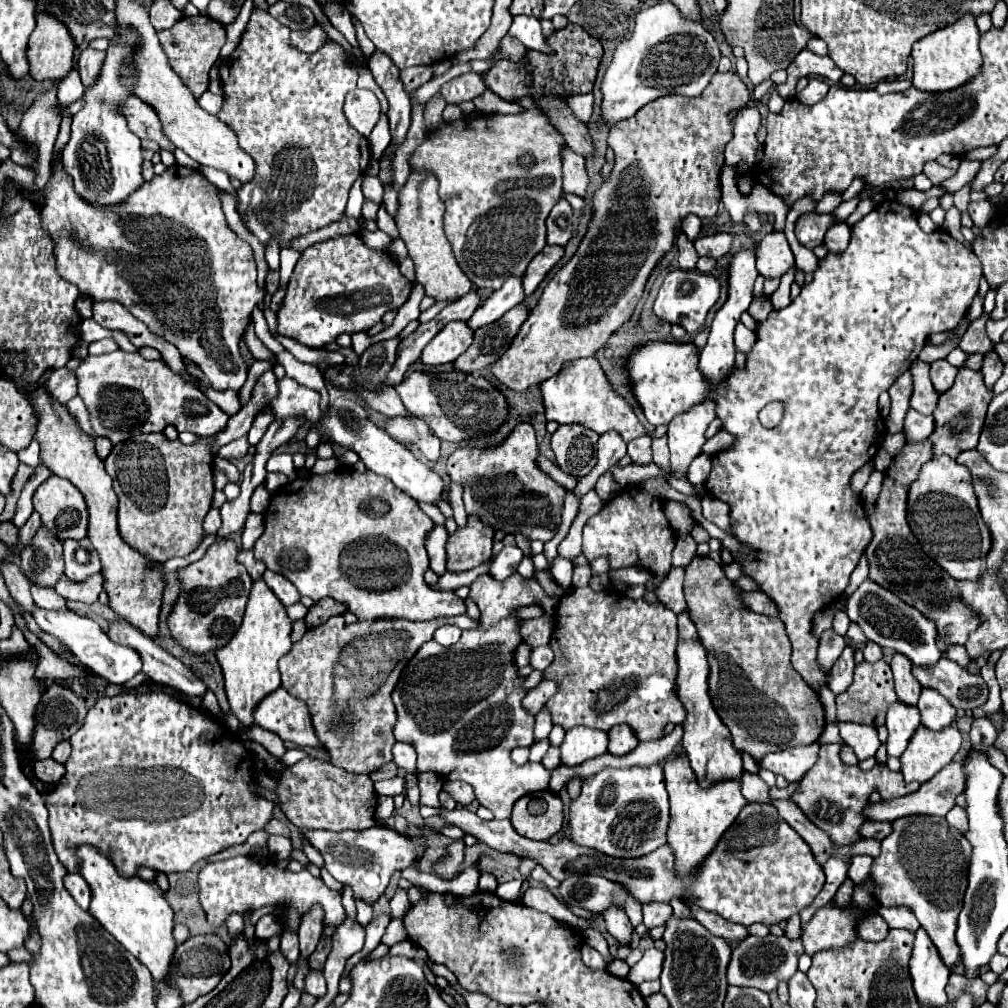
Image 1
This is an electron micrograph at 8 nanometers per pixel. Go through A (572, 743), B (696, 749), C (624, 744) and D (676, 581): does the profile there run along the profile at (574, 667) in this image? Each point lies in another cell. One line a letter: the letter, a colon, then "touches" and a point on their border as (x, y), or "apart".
A: touches (588, 727)
B: touches (677, 671)
C: touches (629, 726)
D: touches (670, 609)

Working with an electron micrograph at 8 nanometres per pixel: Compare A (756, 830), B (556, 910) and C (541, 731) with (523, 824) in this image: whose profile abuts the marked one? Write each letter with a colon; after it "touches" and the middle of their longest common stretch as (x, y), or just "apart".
A: touches (523, 835)
B: apart
C: apart

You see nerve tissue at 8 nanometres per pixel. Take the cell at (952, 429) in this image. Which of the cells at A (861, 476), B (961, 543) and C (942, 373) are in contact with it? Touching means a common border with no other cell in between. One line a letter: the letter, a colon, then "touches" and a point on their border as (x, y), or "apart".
A: apart
B: touches (946, 455)
C: touches (951, 385)

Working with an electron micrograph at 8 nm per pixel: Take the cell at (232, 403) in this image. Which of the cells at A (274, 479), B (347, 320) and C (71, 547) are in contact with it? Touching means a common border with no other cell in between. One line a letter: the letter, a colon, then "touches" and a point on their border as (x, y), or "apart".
A: apart
B: apart
C: apart

